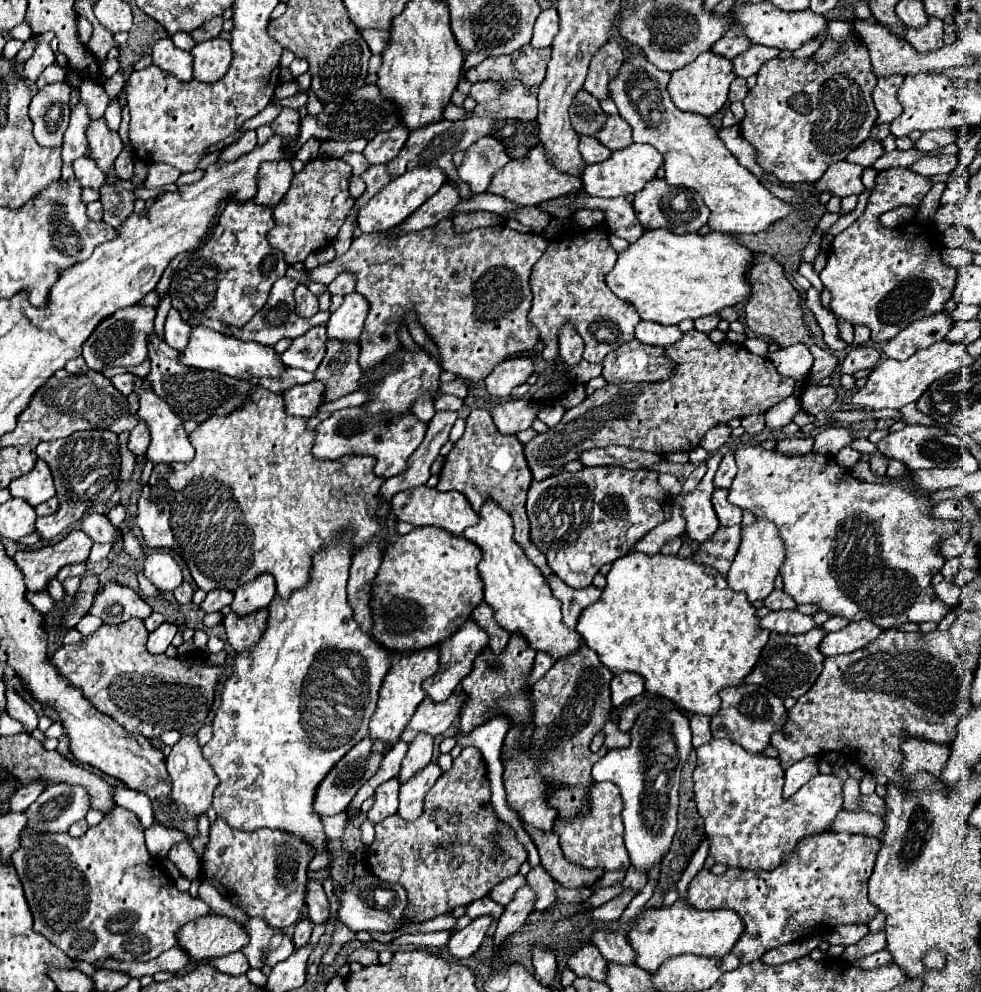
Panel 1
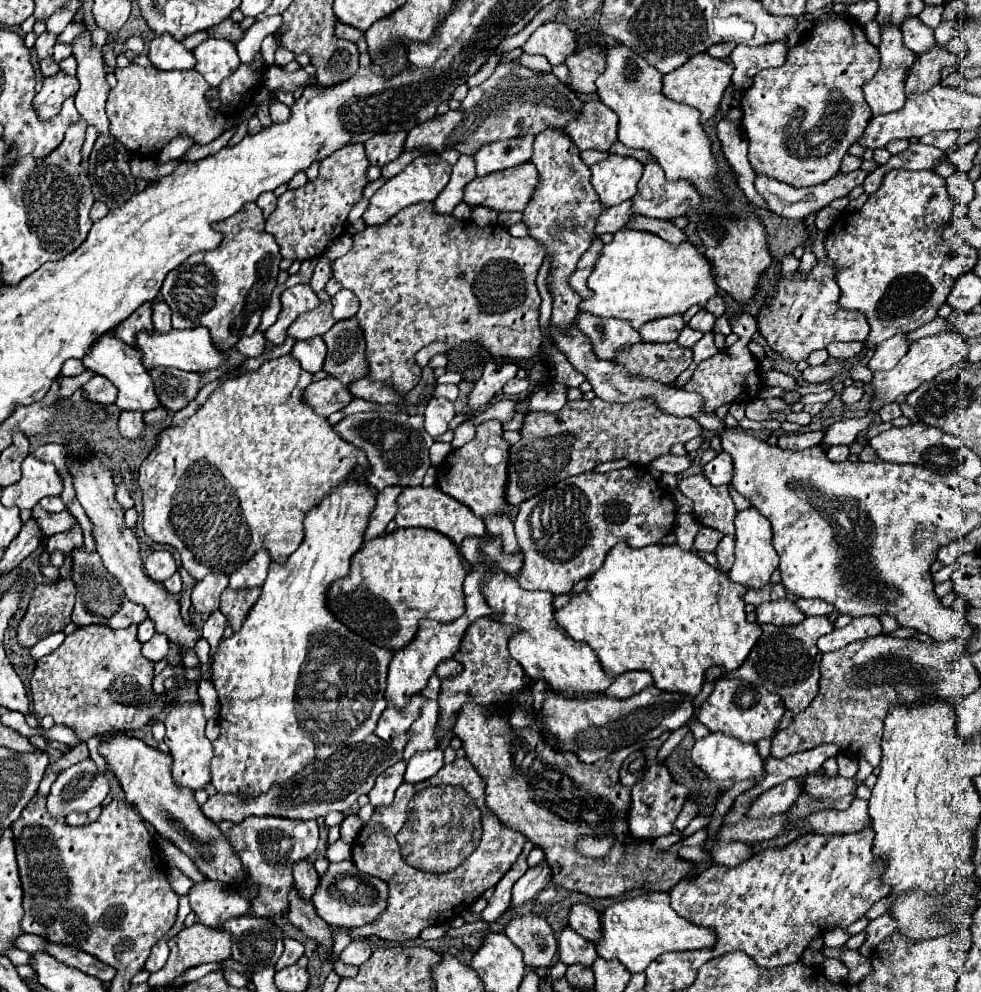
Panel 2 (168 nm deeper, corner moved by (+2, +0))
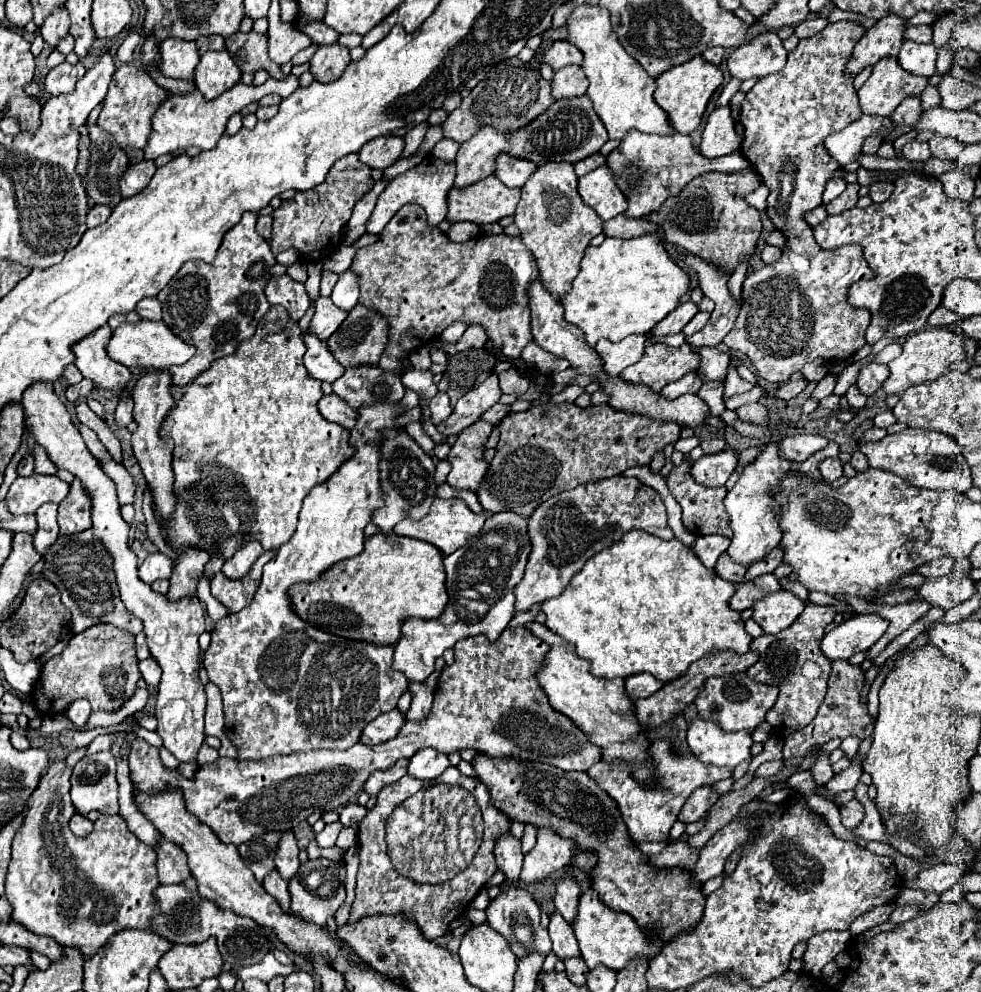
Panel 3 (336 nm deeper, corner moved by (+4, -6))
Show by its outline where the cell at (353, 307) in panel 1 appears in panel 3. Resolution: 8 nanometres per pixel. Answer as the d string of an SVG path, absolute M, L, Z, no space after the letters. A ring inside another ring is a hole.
M346 270L340 274L340 280L336 282L330 298L332 298L334 306L342 308L344 312L350 312L358 304L358 294L360 294L358 278L350 270Z

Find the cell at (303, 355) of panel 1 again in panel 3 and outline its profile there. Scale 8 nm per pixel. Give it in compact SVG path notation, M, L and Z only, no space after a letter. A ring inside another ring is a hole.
M304 334L304 344L306 344L306 354L304 354L304 366L308 374L316 380L326 380L334 382L344 374L344 368L336 358L328 352L326 342L318 340L314 334Z

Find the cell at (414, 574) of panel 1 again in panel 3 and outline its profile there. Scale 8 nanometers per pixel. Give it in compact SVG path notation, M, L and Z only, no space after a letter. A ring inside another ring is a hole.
M374 534L366 538L362 554L338 562L318 582L290 588L296 614L312 626L342 638L376 646L394 646L406 618L436 618L448 602L442 552L416 538Z

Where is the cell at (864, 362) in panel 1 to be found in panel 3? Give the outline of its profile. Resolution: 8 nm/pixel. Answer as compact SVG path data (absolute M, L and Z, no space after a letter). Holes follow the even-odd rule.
M806 378L796 380L796 382L788 382L788 384L784 384L784 386L776 392L776 398L782 398L782 400L796 398L800 392L804 392L804 390L806 390L806 386L808 386L808 384L810 384L810 382L808 382Z

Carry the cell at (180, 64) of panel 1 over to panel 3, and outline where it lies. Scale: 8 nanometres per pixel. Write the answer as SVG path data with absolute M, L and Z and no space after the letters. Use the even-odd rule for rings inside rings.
M166 38L158 46L160 64L158 70L168 78L190 80L192 72L200 60L194 42L184 42L178 38Z

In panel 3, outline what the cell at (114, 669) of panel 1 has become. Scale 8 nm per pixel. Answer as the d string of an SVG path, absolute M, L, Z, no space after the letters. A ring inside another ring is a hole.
M98 624L76 634L62 654L44 662L36 688L32 690L32 704L42 716L56 716L66 712L72 702L86 698L94 712L116 712L126 704L126 700L130 700L130 696L134 696L140 678L134 634L110 624Z

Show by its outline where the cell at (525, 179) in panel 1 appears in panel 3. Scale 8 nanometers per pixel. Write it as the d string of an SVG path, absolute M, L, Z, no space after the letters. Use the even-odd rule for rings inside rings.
M496 176L478 180L466 188L448 192L448 220L492 224L504 216L512 216L518 204L520 188L508 188Z

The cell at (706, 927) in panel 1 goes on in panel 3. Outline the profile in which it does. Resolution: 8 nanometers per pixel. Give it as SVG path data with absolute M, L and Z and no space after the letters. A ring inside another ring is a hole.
M588 890L580 896L578 918L572 924L572 928L574 928L582 958L588 964L588 968L604 964L612 970L624 970L632 960L650 962L664 948L664 940L658 934L638 926L630 914L618 912L618 910L612 910L612 908L604 906L598 900L598 894L594 890Z

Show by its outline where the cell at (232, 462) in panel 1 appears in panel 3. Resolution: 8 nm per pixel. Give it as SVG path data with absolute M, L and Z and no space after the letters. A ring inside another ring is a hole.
M272 306L266 314L266 318L262 318L262 322L256 328L256 334L248 340L244 340L242 344L238 344L238 350L230 356L218 358L212 362L210 370L206 370L204 374L200 374L186 390L186 394L182 396L182 400L176 404L176 408L168 414L168 418L162 424L162 432L166 432L172 440L174 440L174 452L172 452L172 472L174 472L174 496L176 496L176 508L174 514L170 514L170 518L158 518L160 524L160 534L166 542L168 548L172 550L186 550L186 546L202 546L202 550L210 550L210 558L216 558L218 554L224 556L224 560L232 558L236 550L240 550L242 546L246 546L248 540L258 540L264 550L276 550L280 548L284 542L290 540L290 536L294 534L296 526L298 526L298 512L302 506L304 496L308 494L308 490L312 490L314 486L326 482L348 458L354 456L354 446L350 444L350 432L338 424L326 422L320 412L318 412L318 400L324 396L320 390L320 382L310 378L304 364L302 364L302 356L306 352L300 328L296 322L292 322L286 312L278 306Z

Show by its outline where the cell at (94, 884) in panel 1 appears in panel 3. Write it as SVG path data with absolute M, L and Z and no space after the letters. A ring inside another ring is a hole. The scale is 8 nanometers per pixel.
M64 760L52 764L28 798L22 828L12 840L6 898L14 908L14 922L38 936L50 936L62 946L74 946L86 958L126 928L152 930L152 918L160 914L154 898L160 882L156 852L132 834L120 814L102 814L86 838L70 832L70 774Z

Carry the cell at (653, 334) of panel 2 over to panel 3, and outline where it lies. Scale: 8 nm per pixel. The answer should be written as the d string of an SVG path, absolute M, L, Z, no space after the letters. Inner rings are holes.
M688 300L682 306L678 306L678 310L670 312L664 320L658 322L658 326L654 326L654 330L650 330L648 336L670 336L670 334L678 334L682 332L682 328L692 320L692 316L698 312L698 308Z

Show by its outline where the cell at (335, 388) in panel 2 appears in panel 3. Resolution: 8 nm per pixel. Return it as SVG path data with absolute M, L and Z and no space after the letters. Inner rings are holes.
M326 394L322 396L322 400L318 402L320 414L328 420L328 422L336 422L348 430L354 428L356 424L356 410L352 410L342 398L338 398L336 394Z

